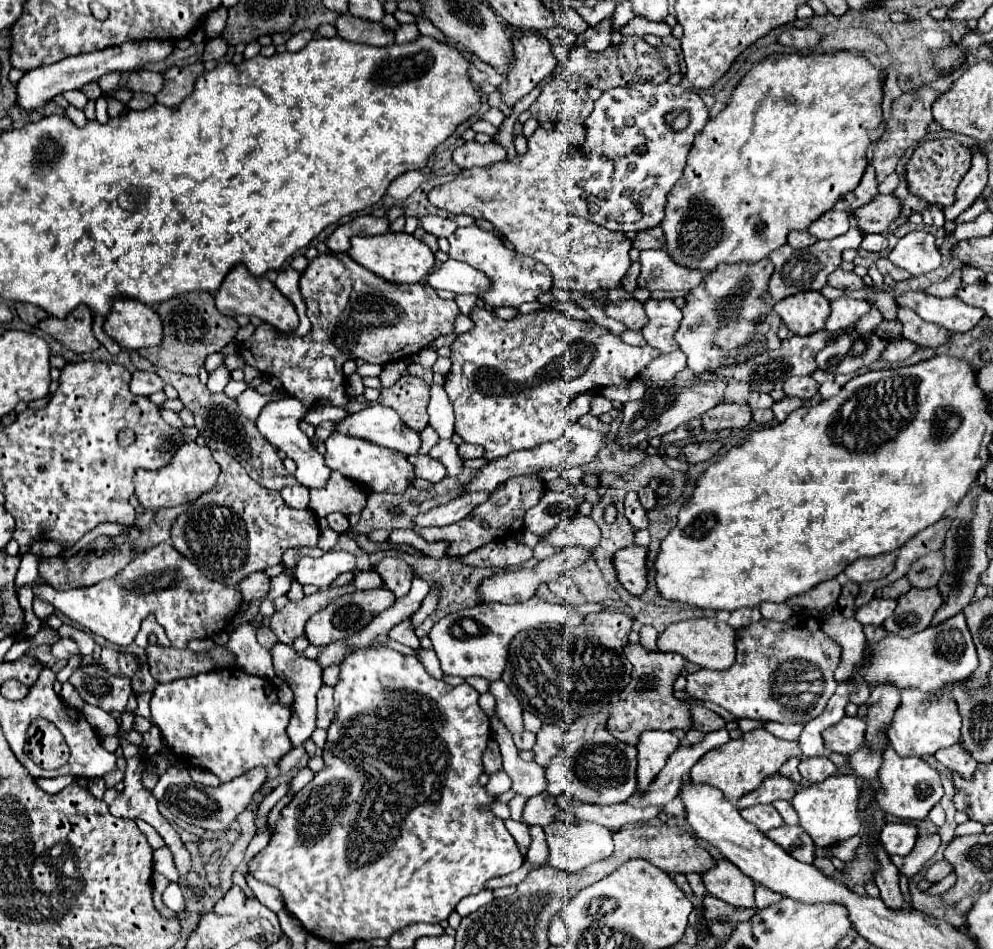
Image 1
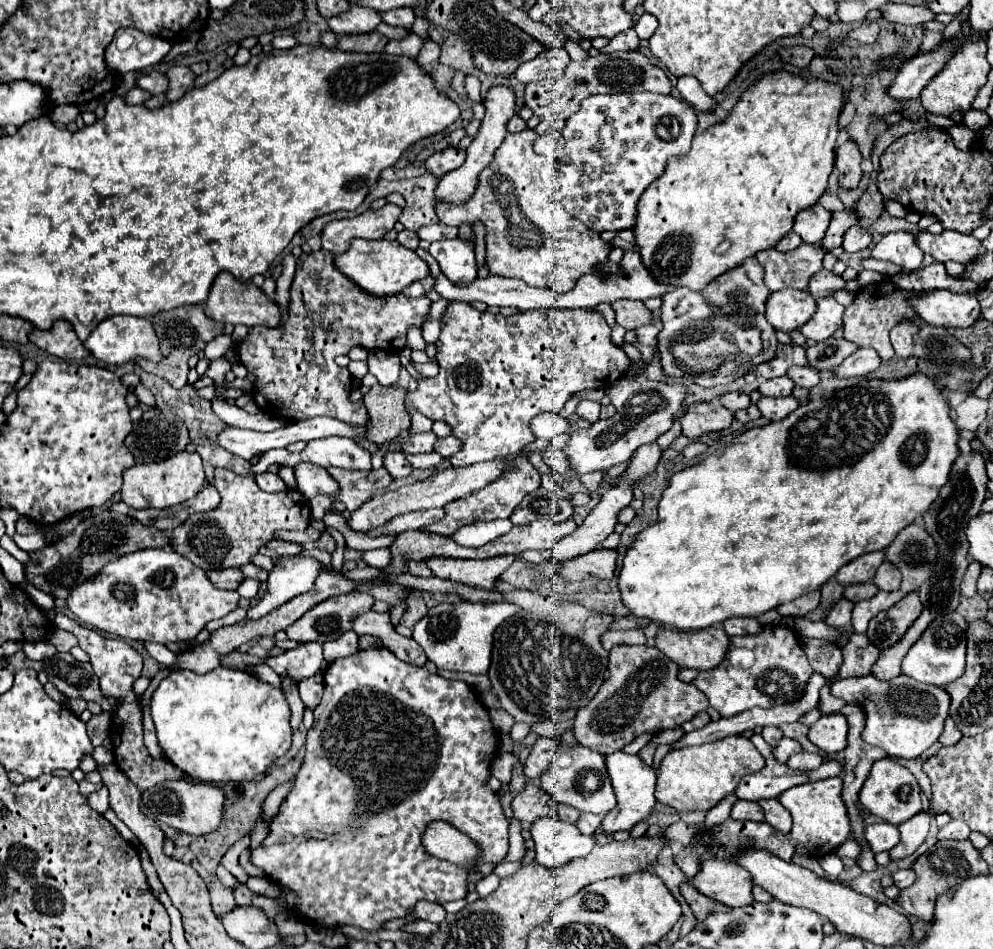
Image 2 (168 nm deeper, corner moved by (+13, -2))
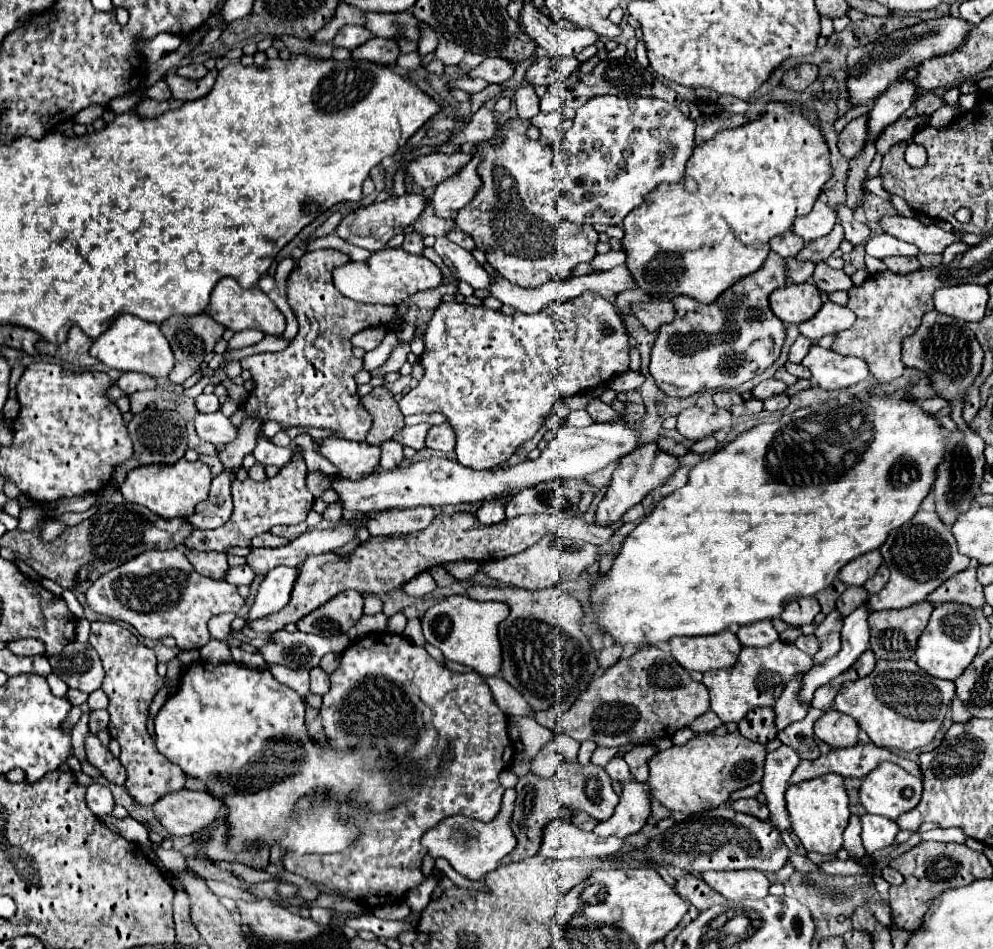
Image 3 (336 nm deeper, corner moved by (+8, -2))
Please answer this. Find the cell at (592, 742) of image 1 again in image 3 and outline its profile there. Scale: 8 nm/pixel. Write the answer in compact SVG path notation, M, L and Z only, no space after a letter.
M577 760L575 762L563 762L559 766L559 770L547 782L549 782L549 788L555 792L555 796L559 798L559 802L563 806L583 810L583 812L591 814L599 822L613 816L615 806L619 802L619 796L613 790L611 778L605 774L605 770L601 766L595 766L591 762L589 764L579 764Z

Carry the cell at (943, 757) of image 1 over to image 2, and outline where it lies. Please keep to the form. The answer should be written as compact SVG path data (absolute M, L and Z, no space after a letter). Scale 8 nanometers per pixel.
M948 716L948 720L944 722L944 732L942 732L942 736L940 736L942 746L952 746L952 744L956 744L960 738L962 738L960 730L958 730L956 724L952 722L952 718Z

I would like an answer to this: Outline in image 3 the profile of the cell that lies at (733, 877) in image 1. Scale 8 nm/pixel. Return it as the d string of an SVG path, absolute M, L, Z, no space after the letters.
M737 870L737 872L703 872L701 878L715 892L731 902L739 900L761 900L769 892L769 880L759 870Z

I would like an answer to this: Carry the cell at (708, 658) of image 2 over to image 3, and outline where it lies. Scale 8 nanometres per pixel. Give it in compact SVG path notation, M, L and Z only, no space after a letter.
M731 630L707 636L672 637L669 646L673 658L689 672L729 668L741 652L741 642Z

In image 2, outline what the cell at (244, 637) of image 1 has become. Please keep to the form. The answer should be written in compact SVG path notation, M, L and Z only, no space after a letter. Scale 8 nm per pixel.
M290 558L282 560L278 566L272 568L268 574L268 588L260 602L252 608L248 608L248 618L260 618L266 616L270 610L282 606L284 602L292 600L298 594L304 594L312 588L312 582L316 580L318 572L324 566L312 558Z

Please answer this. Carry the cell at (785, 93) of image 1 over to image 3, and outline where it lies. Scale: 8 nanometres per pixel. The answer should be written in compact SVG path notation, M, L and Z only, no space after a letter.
M769 100L767 106L765 106L765 112L759 118L755 118L755 120L751 120L751 122L747 122L739 128L733 128L733 130L721 130L711 140L705 140L703 144L695 146L695 150L693 150L693 154L687 162L687 170L685 170L685 174L691 176L697 184L697 188L693 192L689 192L683 182L677 182L677 184L663 182L661 186L657 186L655 190L651 190L645 196L641 206L637 206L633 212L629 212L629 216L623 222L623 230L625 230L623 248L627 252L627 266L629 266L635 282L637 282L637 286L641 290L645 290L649 296L653 296L655 300L665 300L665 298L671 300L679 294L693 296L695 300L705 302L705 304L717 300L719 294L723 294L733 282L741 280L743 276L749 276L751 272L761 268L761 264L765 262L765 258L769 254L769 240L777 234L785 234L787 230L791 230L795 216L809 214L809 210L817 202L825 182L831 178L831 172L833 172L833 168L831 168L831 162L829 162L829 148L827 148L827 142L825 142L825 136L823 136L819 124L815 120L809 120L803 114L803 108L797 106L797 104L785 104L785 102Z

